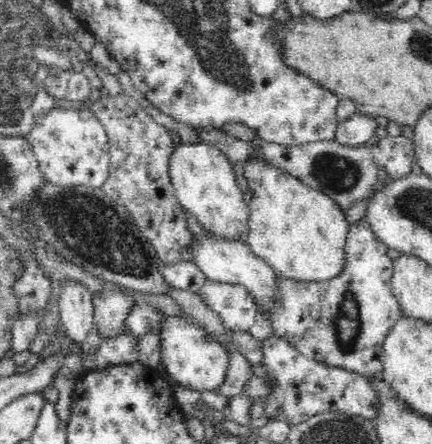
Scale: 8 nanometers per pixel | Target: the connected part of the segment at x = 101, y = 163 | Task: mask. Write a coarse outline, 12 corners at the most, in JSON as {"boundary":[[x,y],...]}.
{"boundary":[[54,106],[26,137],[44,180],[100,189],[108,138],[86,108]]}

